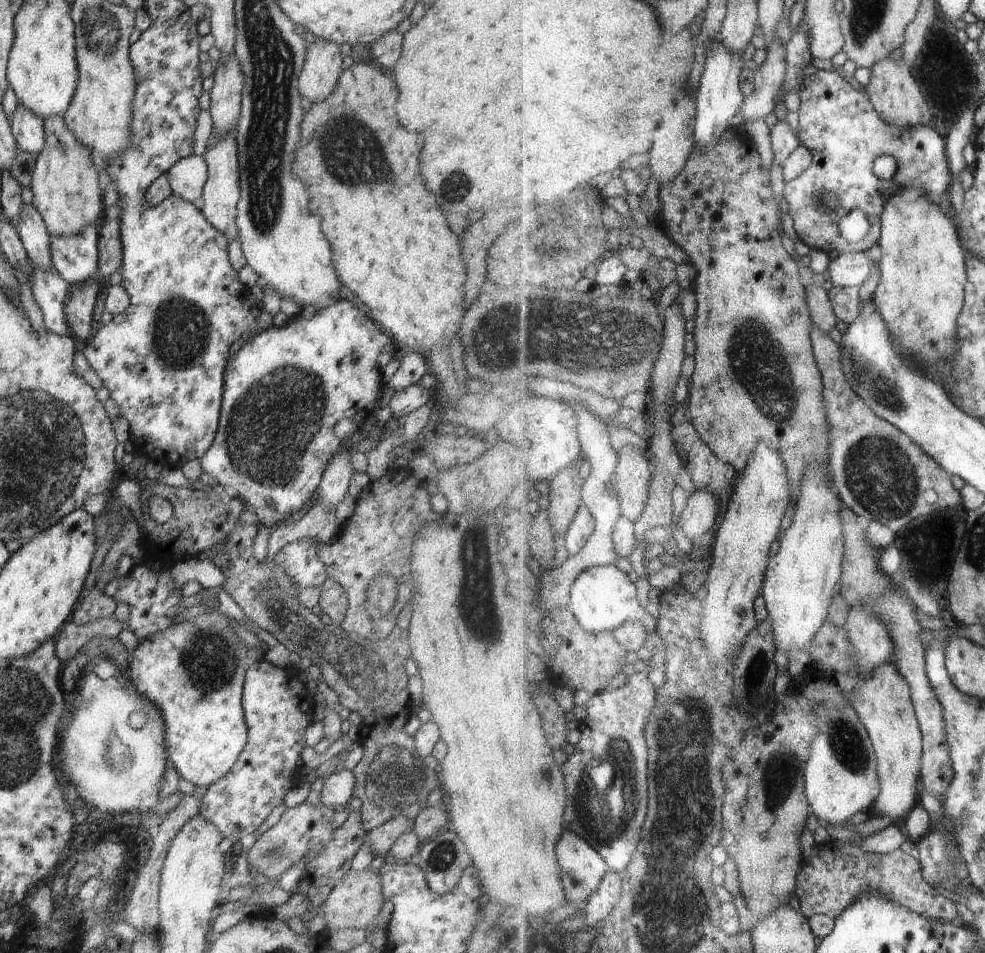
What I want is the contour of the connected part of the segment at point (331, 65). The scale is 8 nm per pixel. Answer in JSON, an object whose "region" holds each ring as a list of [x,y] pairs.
{"region":[[[315,37],[309,40],[304,64],[298,79],[298,90],[312,103],[324,100],[336,86],[342,70],[340,46]]]}

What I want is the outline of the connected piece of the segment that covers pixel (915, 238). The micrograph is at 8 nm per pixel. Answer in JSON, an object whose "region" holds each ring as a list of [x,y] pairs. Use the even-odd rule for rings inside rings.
{"region":[[[904,187],[896,191],[884,207],[882,224],[880,245],[883,248],[883,275],[874,298],[893,332],[897,347],[916,354],[920,362],[932,370],[932,376],[946,386],[942,368],[944,363],[955,363],[955,356],[962,347],[962,342],[958,342],[958,324],[963,314],[968,284],[968,256],[960,244],[958,228],[952,218],[942,212],[940,203],[933,201],[920,187]]]}

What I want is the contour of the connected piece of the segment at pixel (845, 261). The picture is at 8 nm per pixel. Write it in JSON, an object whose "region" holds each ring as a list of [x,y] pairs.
{"region":[[[842,253],[828,266],[831,282],[836,287],[861,287],[871,277],[873,260],[868,253]]]}

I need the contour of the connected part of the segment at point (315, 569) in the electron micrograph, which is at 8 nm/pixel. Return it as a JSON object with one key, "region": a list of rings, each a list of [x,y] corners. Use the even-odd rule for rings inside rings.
{"region":[[[306,537],[283,546],[274,556],[275,561],[299,584],[299,588],[321,587],[327,578],[324,563],[319,559],[319,546],[313,541],[314,538]]]}

